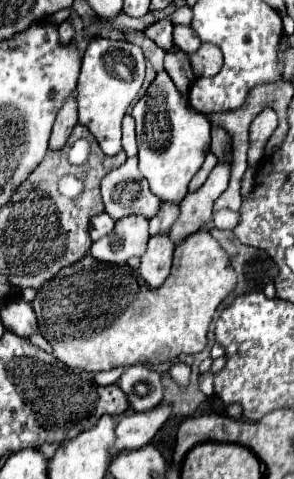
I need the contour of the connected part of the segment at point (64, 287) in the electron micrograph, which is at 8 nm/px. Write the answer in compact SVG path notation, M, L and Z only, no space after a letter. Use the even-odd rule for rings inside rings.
M202 229L176 247L172 271L160 289L150 289L128 265L100 263L86 255L82 261L62 269L56 277L42 285L36 299L32 301L32 307L36 311L42 337L54 347L54 357L68 367L94 373L110 371L114 367L130 367L136 363L168 363L182 353L200 353L208 343L206 335L216 307L234 287L236 273L230 265L228 253L220 247L208 229Z

